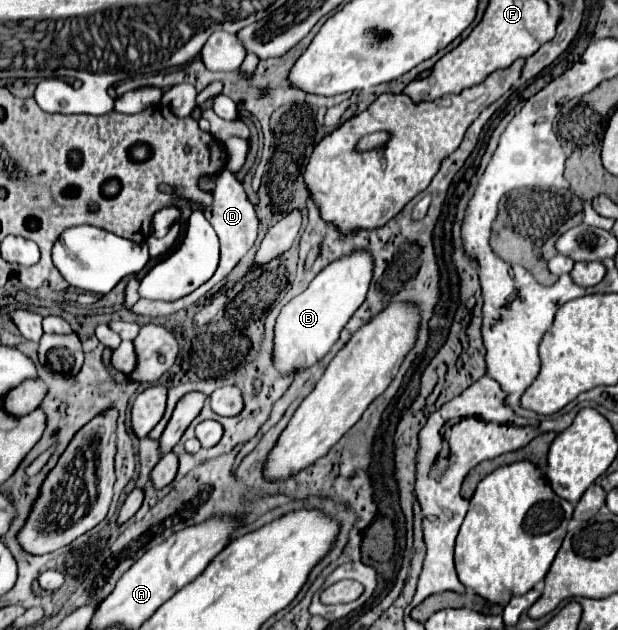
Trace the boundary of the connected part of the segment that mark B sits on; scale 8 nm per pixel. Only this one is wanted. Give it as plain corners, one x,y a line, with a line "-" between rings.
358,248
356,252
328,264
302,294
282,308
274,328
274,362
280,372
312,366
336,344
340,330
348,324
368,294
372,268
372,252

